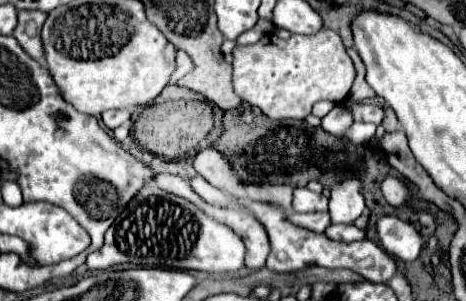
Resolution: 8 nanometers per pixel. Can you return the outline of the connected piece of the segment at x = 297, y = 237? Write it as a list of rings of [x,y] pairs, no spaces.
[[[246,203],[244,205],[248,211],[252,211],[252,215],[264,225],[268,237],[270,237],[270,255],[266,261],[266,267],[270,271],[276,273],[290,273],[290,271],[300,271],[304,267],[310,265],[318,265],[318,267],[328,267],[328,269],[350,269],[358,275],[362,275],[366,281],[374,281],[374,283],[388,283],[388,279],[394,277],[398,265],[396,259],[390,257],[380,245],[376,245],[370,239],[362,239],[362,241],[352,241],[352,243],[344,243],[344,241],[334,241],[328,239],[324,233],[312,233],[304,227],[296,227],[294,223],[288,223],[286,213],[270,203]]]

